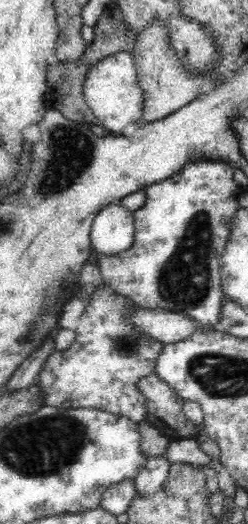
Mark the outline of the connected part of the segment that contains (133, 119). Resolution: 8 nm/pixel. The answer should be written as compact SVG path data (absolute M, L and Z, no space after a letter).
M129 50L116 52L100 60L87 74L83 84L83 96L95 115L95 124L101 124L114 135L137 125L143 114L143 89L138 83L134 56Z

